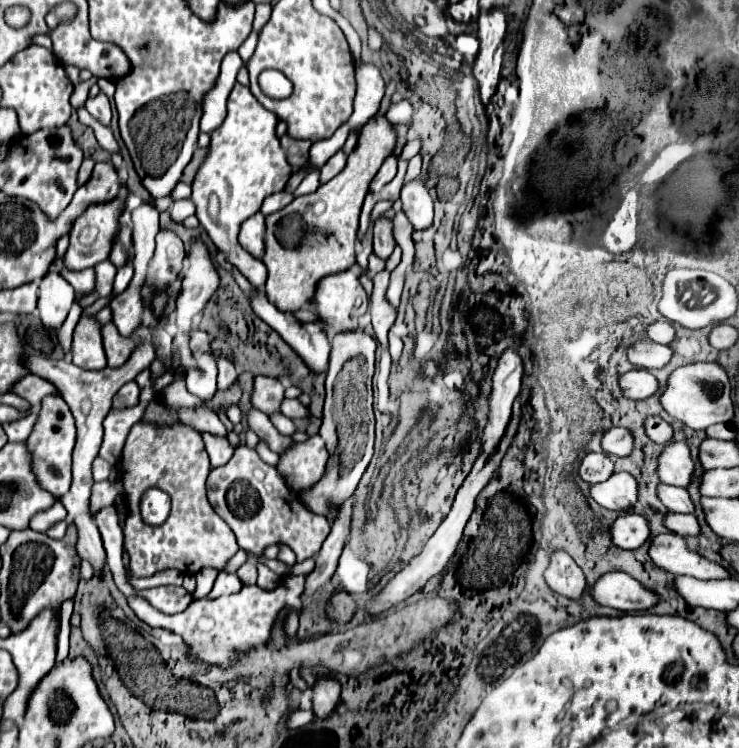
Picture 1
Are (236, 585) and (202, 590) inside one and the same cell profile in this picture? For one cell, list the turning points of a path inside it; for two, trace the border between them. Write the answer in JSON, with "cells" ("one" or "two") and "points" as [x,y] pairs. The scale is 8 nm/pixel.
{"cells":"two","points":[[207,598],[207,595],[209,595],[209,593],[211,592],[211,589],[215,584],[215,579],[217,578],[218,573],[220,572]]}

